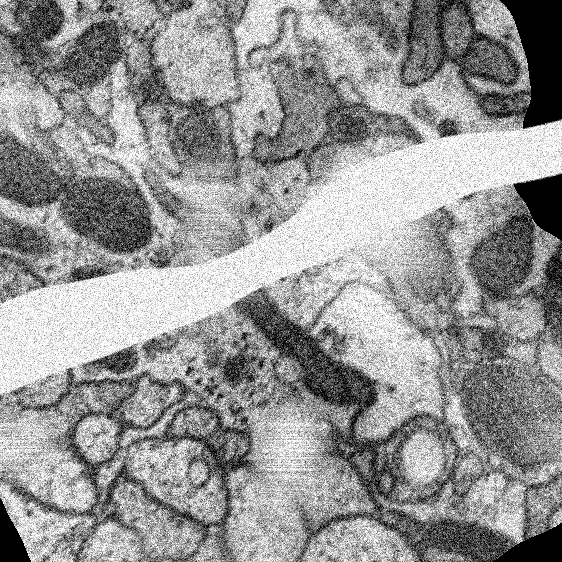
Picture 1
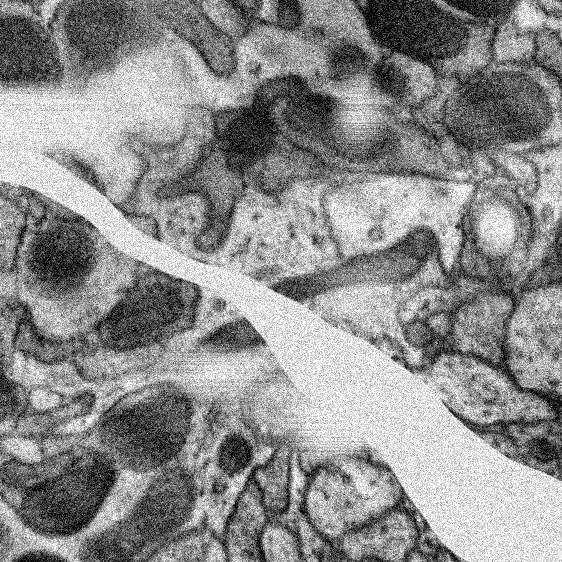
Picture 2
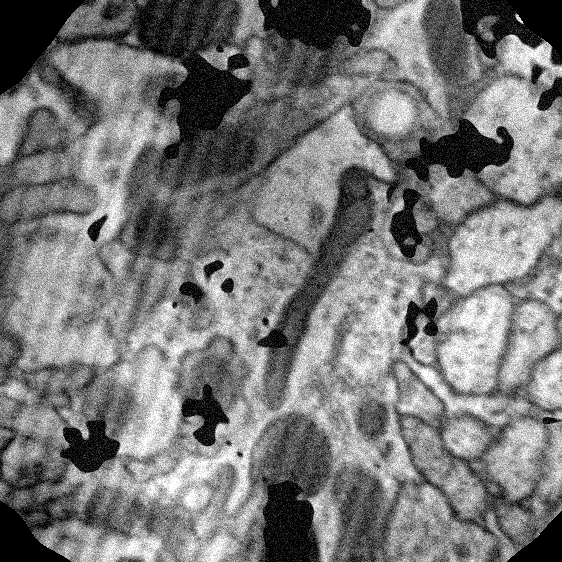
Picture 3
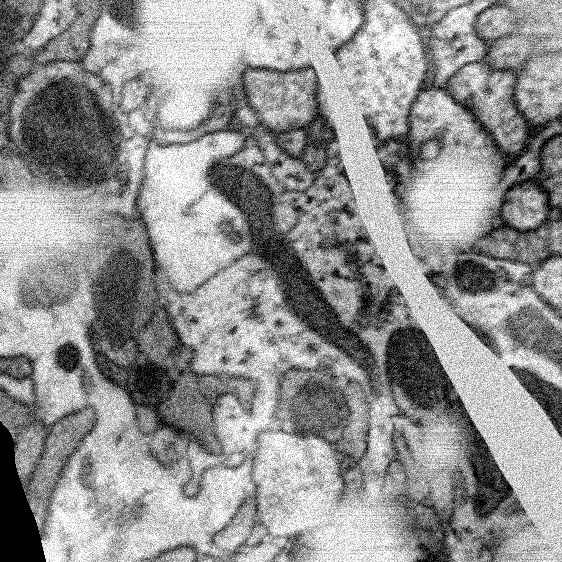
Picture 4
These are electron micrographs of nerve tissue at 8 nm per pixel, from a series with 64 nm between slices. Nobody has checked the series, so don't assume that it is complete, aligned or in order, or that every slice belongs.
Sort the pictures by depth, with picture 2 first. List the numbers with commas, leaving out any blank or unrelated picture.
2, 3, 4, 1

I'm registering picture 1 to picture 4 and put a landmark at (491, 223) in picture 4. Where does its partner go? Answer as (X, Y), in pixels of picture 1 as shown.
(121, 415)

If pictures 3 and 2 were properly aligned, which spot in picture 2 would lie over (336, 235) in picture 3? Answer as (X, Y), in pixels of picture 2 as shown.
(374, 261)

